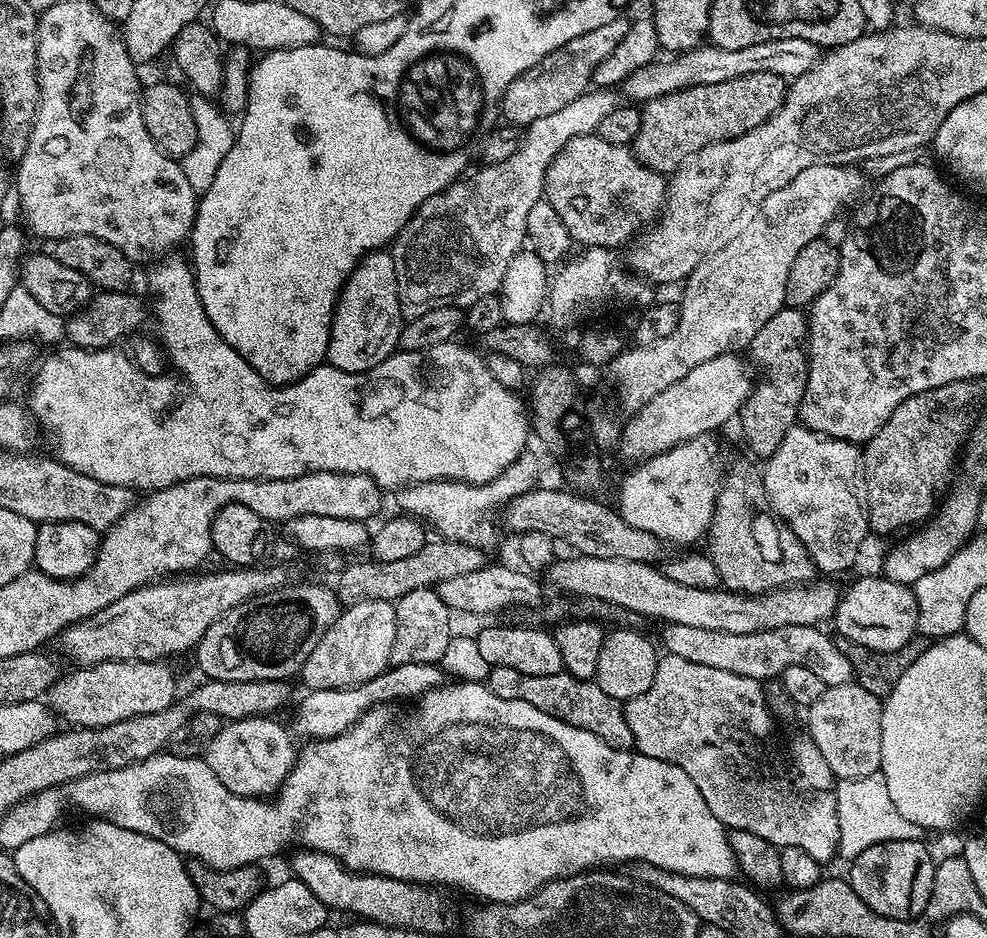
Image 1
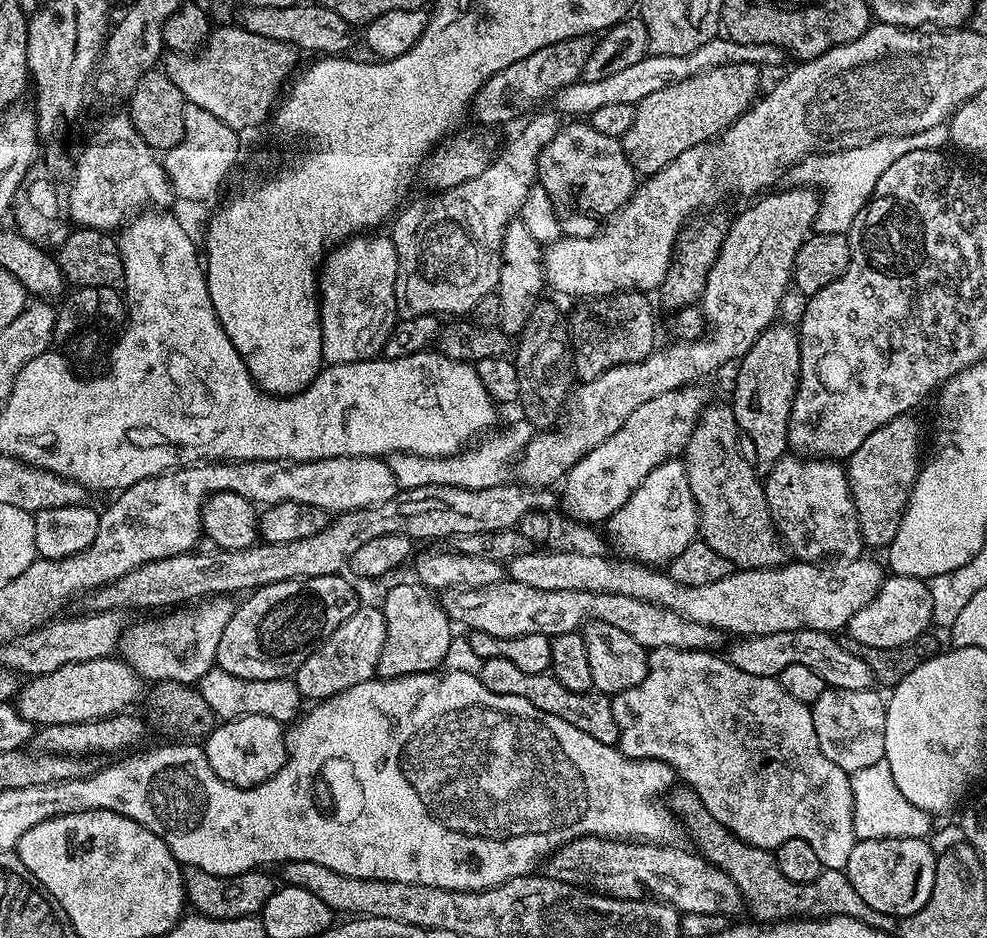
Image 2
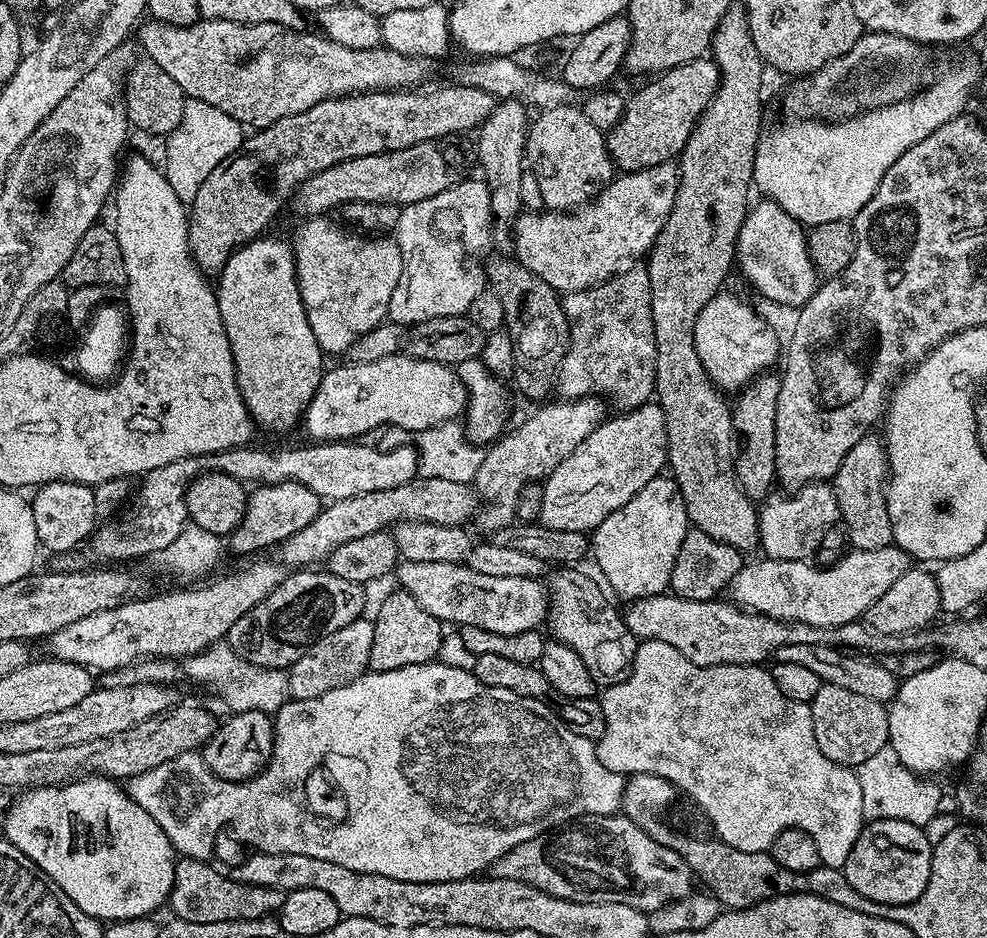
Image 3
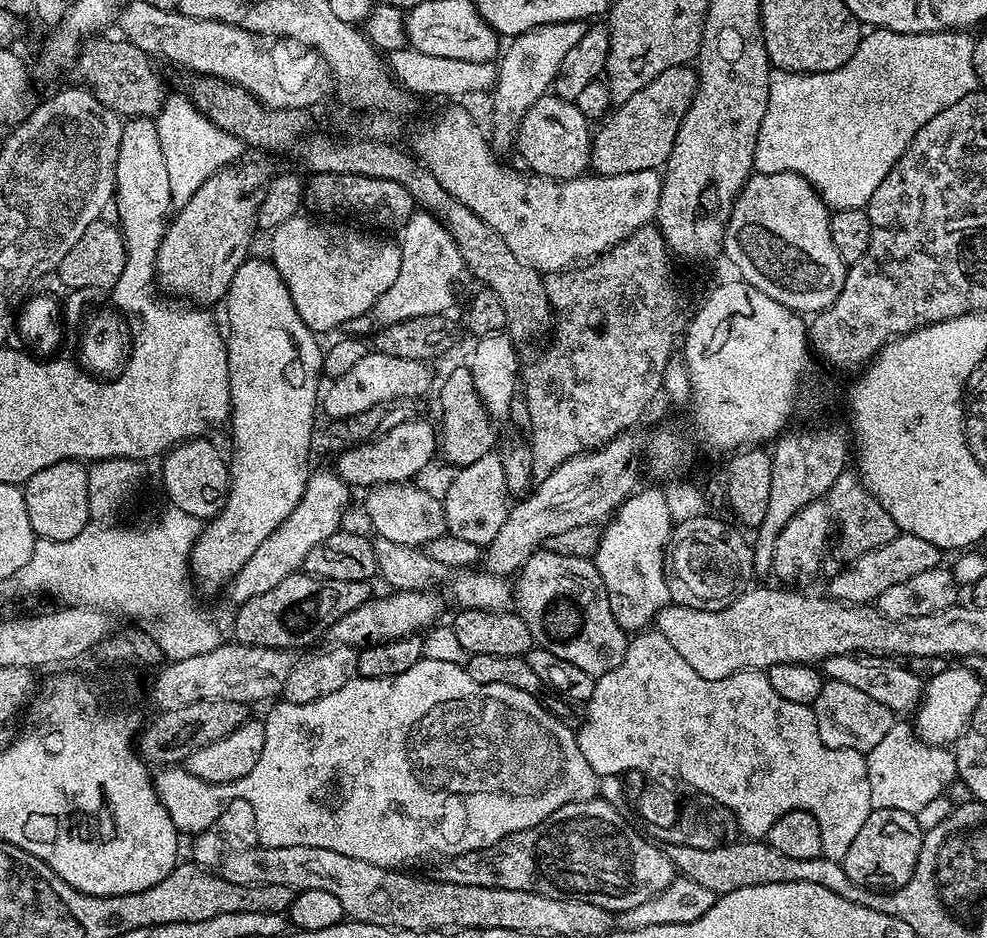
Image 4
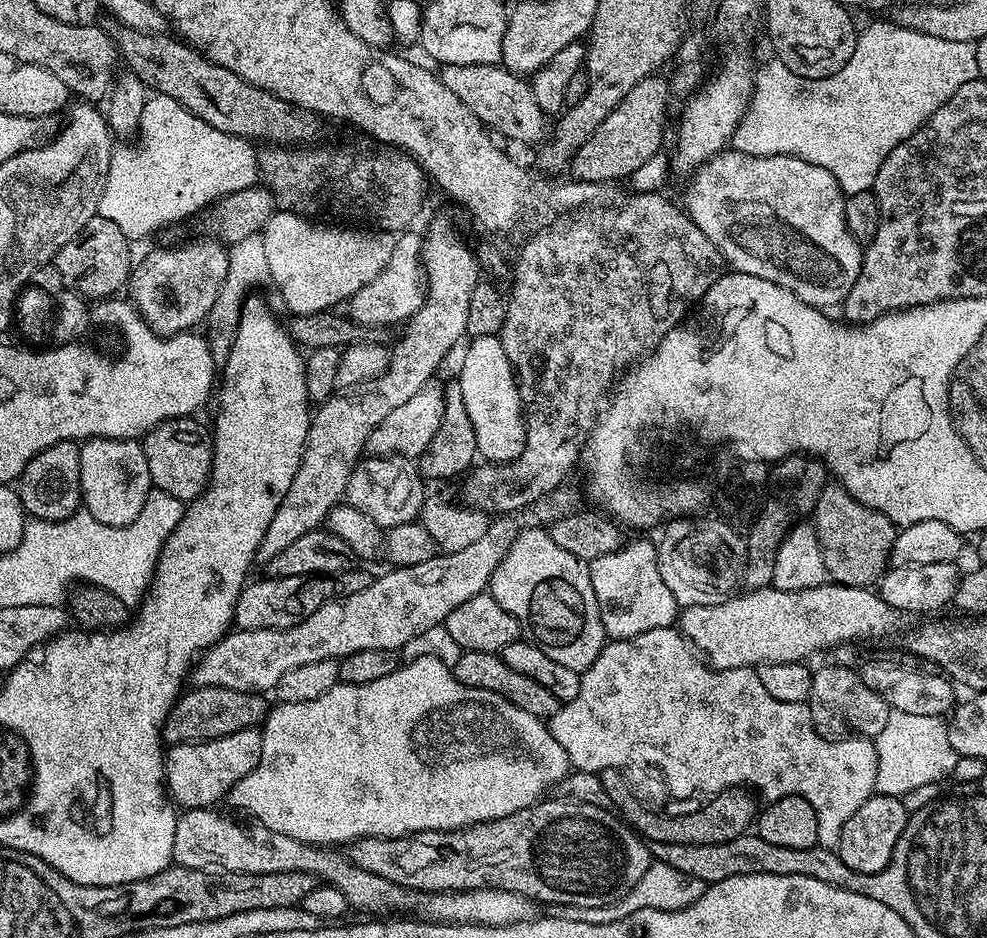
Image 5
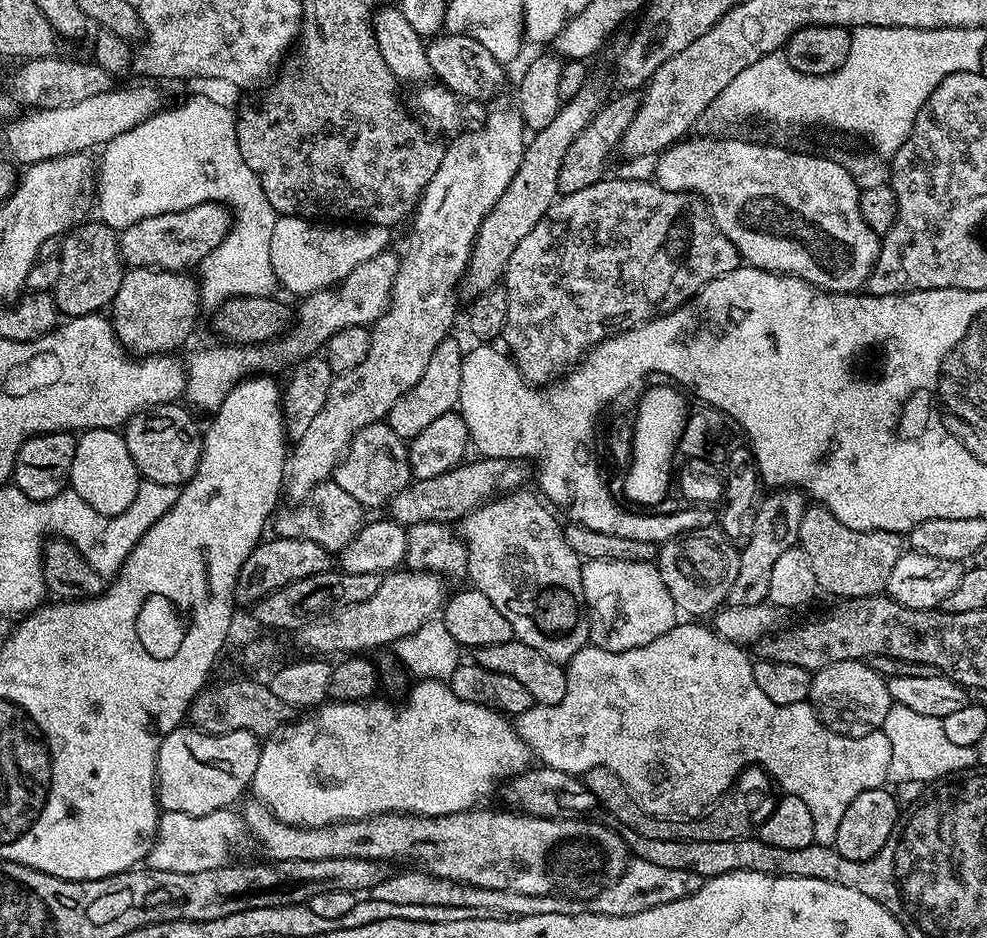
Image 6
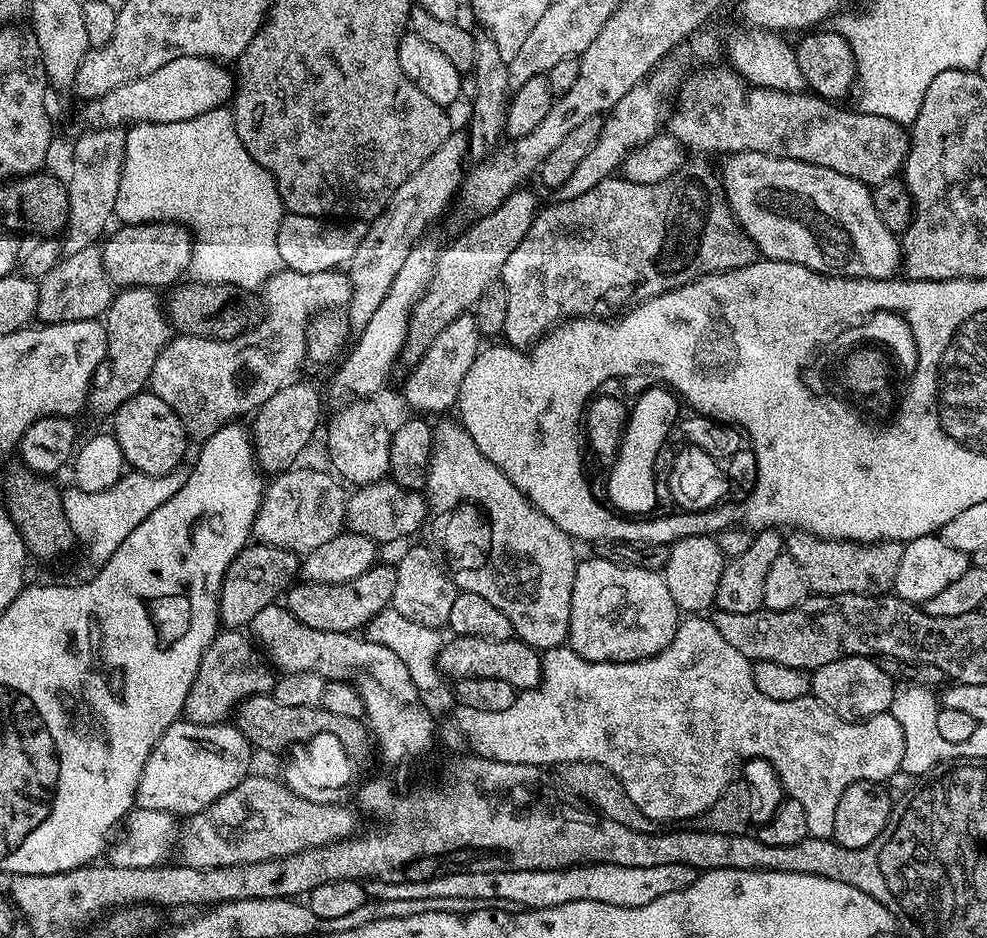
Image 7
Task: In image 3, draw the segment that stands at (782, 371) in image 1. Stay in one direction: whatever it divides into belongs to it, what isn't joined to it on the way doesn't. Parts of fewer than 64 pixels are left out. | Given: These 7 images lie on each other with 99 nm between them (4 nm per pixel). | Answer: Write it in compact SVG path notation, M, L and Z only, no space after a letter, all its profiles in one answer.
M761 374L751 380L745 388L739 389L740 396L731 405L732 427L744 439L744 445L739 445L738 455L735 457L736 480L742 490L754 502L768 499L777 483L776 459L774 458L774 418L778 406L778 390L780 377L776 374Z

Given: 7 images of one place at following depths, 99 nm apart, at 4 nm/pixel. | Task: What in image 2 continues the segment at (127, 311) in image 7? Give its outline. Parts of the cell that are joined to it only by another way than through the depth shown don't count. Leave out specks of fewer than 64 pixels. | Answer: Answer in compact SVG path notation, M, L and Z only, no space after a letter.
M591 35L566 38L562 42L542 46L542 50L534 50L534 54L506 66L506 70L498 70L498 74L489 78L473 96L470 105L471 115L476 115L481 120L479 123L484 126L508 124L516 119L519 121L537 107L535 104L539 100L547 95L549 97L559 88L576 83L583 77L586 58L592 52L593 43Z

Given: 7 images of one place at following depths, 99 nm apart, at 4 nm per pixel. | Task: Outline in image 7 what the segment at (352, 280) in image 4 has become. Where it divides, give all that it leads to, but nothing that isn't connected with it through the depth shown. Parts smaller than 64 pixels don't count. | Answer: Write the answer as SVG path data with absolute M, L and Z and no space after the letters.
M288 212L278 226L278 254L280 263L302 274L318 274L322 270L336 270L347 265L354 250L368 233L364 222L329 222L319 216L303 216Z

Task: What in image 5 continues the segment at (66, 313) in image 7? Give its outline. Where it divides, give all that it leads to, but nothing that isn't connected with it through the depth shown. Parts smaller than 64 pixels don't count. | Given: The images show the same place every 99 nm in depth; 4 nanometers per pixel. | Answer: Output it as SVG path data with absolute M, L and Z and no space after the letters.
M99 214L86 222L83 230L70 238L70 242L62 246L62 250L58 250L54 261L58 274L62 274L65 289L76 292L88 302L104 299L107 301L115 297L119 293L116 291L123 284L125 287L129 283L132 274L134 259L132 260L130 245L129 236L122 234L119 224L110 222Z

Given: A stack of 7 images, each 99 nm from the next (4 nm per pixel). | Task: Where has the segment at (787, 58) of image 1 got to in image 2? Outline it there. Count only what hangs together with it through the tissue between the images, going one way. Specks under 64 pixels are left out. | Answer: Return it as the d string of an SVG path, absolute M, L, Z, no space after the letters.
M717 34L706 46L698 46L694 54L662 54L644 56L642 62L634 62L634 66L626 66L626 70L613 74L611 78L602 78L598 82L586 82L583 78L576 83L559 88L554 93L555 111L564 118L587 118L591 112L601 106L619 106L622 102L637 104L646 98L646 94L654 94L654 90L662 90L662 86L670 86L674 82L682 82L682 78L690 78L702 70L710 70L714 66L727 64L780 64L786 59L785 53L773 44L739 44L736 40L729 40Z

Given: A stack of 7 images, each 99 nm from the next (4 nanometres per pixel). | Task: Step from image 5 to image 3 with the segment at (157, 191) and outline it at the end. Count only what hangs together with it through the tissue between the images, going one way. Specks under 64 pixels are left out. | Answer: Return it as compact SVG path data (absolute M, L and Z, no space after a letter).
M185 99L180 125L167 137L168 145L164 148L162 172L166 177L167 187L168 184L172 187L171 195L179 200L191 202L206 174L214 170L218 162L222 162L240 149L245 139L245 125L230 118L216 106L210 106L201 100Z

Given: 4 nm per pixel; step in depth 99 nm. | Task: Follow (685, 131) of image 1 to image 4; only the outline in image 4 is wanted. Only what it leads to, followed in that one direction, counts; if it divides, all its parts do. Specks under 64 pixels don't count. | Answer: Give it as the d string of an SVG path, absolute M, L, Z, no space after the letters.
M692 66L662 70L650 86L642 86L638 94L630 94L626 102L615 105L611 115L595 129L591 171L597 176L613 176L634 174L634 170L663 169L670 150L674 150L678 126L682 126L682 118L686 118L686 110L690 110L697 79L698 73Z

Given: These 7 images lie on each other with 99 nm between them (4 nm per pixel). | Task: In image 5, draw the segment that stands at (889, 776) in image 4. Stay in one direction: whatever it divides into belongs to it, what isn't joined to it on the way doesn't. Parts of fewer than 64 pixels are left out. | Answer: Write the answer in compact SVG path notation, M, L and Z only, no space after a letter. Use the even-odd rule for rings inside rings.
M889 711L882 734L874 738L878 754L878 778L876 792L881 796L903 797L913 786L940 784L951 777L958 759L954 746L950 746L948 725L941 717L930 714L902 714ZM908 752L916 760L924 760L924 768L912 768L908 772Z

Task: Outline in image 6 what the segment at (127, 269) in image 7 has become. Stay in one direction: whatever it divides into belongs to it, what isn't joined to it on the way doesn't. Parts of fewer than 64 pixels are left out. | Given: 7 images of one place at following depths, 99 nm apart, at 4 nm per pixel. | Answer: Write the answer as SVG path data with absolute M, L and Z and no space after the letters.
M214 202L189 206L186 210L154 214L134 222L119 233L120 259L128 268L158 268L161 272L188 272L195 269L218 247L232 229L234 217L223 204Z

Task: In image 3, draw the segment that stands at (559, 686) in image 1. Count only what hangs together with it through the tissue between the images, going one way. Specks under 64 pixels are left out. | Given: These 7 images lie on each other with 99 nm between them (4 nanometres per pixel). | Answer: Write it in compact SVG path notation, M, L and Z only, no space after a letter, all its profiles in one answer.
M482 654L476 657L471 673L478 678L478 682L482 682L486 686L494 686L498 690L510 690L519 696L544 701L544 705L554 712L562 723L575 728L576 732L582 734L587 740L593 742L600 740L606 730L606 718L602 714L599 699L578 698L574 701L558 694L558 690L554 690L554 686L550 686L550 682L546 682L546 674L542 674L535 664L514 662L511 658L500 657L499 654Z

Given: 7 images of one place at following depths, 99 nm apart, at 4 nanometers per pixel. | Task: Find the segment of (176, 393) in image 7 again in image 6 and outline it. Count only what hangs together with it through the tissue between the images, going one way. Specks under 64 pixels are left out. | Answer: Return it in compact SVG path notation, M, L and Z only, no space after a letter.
M385 250L362 262L362 266L354 266L345 280L340 281L335 288L324 288L320 292L311 292L309 296L299 301L300 309L297 307L294 312L294 320L290 331L283 338L277 338L267 344L245 344L243 346L224 346L228 348L200 348L189 360L186 360L186 375L184 378L184 396L187 403L193 409L201 408L207 414L215 413L217 408L222 406L226 394L241 380L249 374L276 374L276 371L283 366L287 360L299 362L315 353L319 346L327 345L328 339L336 332L344 328L363 328L375 324L388 308L392 300L392 287L396 281L396 275L400 269L400 256L392 253L392 250Z

